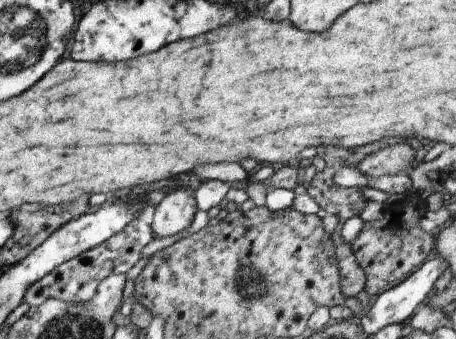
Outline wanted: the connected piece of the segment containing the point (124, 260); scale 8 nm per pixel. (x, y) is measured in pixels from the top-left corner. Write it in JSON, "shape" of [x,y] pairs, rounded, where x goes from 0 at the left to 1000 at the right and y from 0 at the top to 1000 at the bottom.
{"shape":[[[300,643],[285,649],[274,673],[254,684],[221,720],[173,749],[167,761],[134,779],[107,811],[77,832],[57,858],[53,891],[68,906],[88,903],[107,879],[143,894],[193,891],[213,864],[217,838],[243,808],[279,805],[307,764],[309,740],[333,711],[331,664]]]}

